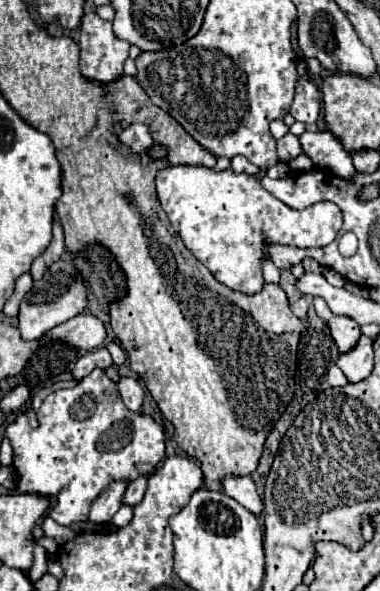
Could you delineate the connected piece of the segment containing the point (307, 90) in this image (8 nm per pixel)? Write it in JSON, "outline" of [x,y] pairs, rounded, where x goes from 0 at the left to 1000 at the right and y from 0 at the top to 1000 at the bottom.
{"outline":[[[784,105],[784,122],[789,122],[789,139],[779,146],[779,162],[763,179],[763,193],[774,196],[779,206],[800,210],[826,210],[842,193],[842,152],[826,146],[805,122],[805,105]]]}

